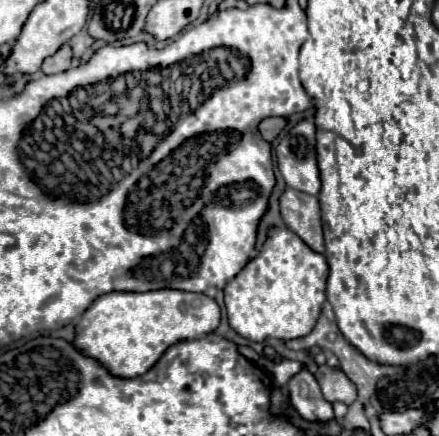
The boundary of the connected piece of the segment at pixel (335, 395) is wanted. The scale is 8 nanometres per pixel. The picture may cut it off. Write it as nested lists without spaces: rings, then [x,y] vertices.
[[[319,366],[315,372],[315,378],[321,386],[323,398],[327,402],[343,402],[343,404],[351,404],[357,396],[355,392],[355,384],[351,384],[351,380],[341,372],[341,370],[333,370],[329,366]]]

